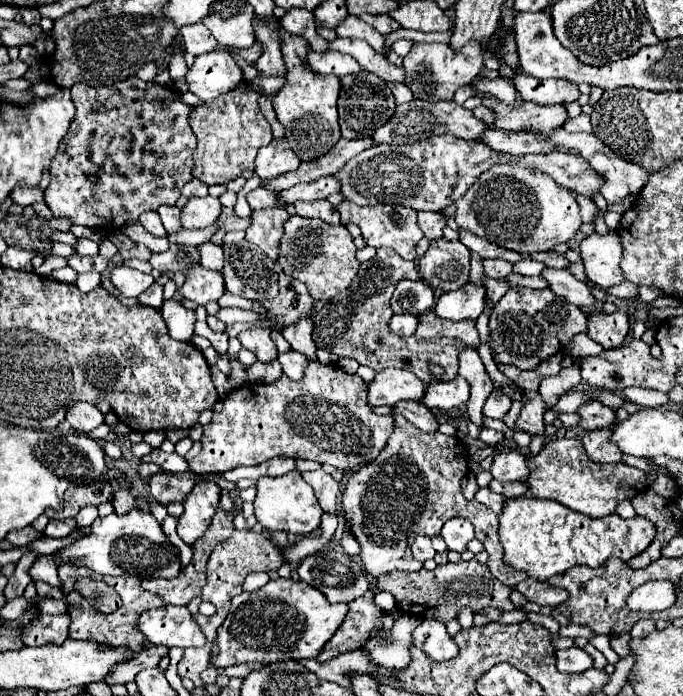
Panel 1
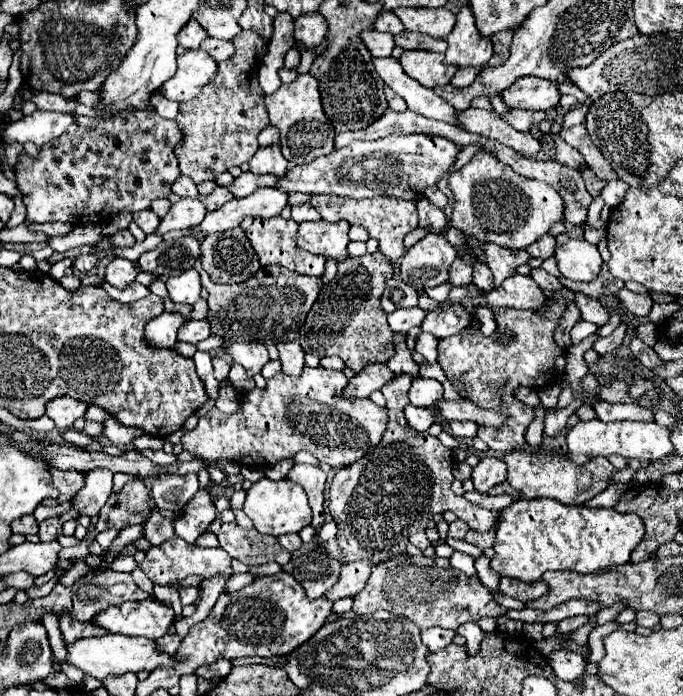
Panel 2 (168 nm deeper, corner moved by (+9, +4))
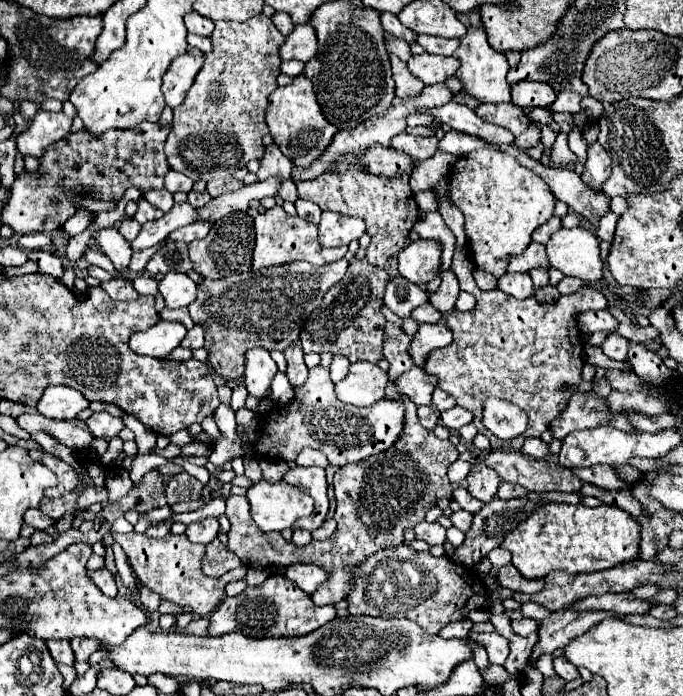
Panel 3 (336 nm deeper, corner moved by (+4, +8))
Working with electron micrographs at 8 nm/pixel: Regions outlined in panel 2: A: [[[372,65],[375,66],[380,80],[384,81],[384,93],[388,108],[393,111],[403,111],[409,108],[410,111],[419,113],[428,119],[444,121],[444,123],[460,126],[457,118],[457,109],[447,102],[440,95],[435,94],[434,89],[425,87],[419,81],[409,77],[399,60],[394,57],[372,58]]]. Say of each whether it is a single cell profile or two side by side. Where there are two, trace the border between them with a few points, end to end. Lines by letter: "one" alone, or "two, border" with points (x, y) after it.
A: two, border (384, 86), (388, 86), (393, 90), (405, 102), (407, 107)

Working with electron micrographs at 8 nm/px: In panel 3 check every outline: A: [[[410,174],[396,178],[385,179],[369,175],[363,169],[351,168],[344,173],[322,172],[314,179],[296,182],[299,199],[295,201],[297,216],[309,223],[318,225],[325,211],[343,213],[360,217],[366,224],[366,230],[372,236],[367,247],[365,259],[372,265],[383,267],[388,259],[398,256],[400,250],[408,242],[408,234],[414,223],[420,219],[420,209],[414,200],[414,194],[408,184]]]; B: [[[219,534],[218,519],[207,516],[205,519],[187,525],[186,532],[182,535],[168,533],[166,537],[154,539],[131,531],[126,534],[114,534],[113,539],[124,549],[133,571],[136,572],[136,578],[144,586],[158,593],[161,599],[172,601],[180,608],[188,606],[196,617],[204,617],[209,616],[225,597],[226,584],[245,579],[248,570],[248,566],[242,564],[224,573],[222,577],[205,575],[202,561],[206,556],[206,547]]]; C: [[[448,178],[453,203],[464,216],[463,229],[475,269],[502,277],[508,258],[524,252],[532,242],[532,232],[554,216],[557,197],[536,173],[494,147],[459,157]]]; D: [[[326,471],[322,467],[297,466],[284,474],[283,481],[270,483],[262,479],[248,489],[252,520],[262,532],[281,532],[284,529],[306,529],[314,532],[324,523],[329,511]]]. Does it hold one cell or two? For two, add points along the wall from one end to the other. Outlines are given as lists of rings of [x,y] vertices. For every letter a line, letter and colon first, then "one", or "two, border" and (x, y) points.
A: two, border (299, 198), (312, 200), (322, 212)
B: two, border (185, 533), (193, 542), (202, 542), (207, 545)
C: one
D: two, border (283, 481), (301, 488), (314, 502), (312, 512), (300, 518), (293, 528)

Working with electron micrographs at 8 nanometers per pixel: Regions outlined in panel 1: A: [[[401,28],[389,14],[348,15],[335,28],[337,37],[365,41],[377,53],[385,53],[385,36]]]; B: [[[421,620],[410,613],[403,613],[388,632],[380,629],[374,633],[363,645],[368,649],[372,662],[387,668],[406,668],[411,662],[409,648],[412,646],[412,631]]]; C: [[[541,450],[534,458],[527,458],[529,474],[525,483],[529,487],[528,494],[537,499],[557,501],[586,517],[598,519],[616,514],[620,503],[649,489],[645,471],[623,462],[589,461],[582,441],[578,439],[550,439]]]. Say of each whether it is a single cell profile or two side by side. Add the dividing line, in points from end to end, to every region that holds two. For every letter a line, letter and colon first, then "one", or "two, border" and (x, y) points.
A: two, border (358, 17), (371, 26), (384, 36)
B: one
C: one

